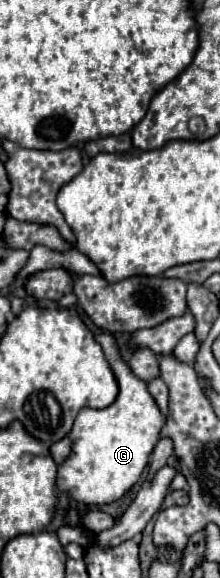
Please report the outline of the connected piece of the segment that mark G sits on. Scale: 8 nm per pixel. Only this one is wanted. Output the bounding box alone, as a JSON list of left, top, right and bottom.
[56,333,164,505]

